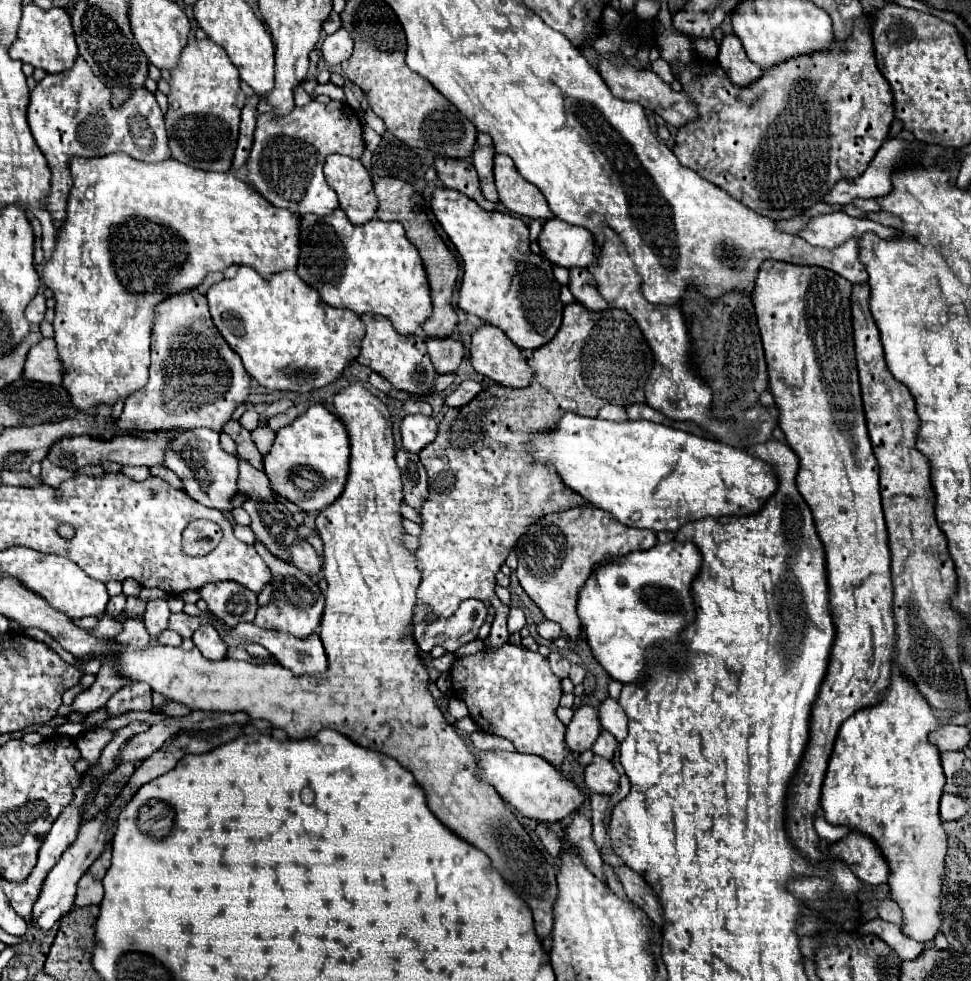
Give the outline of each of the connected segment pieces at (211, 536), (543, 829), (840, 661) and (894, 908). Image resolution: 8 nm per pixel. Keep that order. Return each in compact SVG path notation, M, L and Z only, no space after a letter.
M196 520L186 526L182 548L188 556L204 556L220 542L220 528L208 520Z
M540 822L540 824L536 826L536 834L540 836L542 844L546 846L546 850L548 850L552 856L558 856L558 854L560 854L560 850L562 850L562 838L560 838L554 830L550 830L550 826L546 826L544 822Z
M766 260L758 272L756 286L752 292L770 374L770 392L780 412L778 426L782 428L788 446L800 460L796 486L812 510L816 532L824 544L830 612L836 626L832 660L828 660L828 672L822 680L818 700L814 702L814 712L810 712L810 744L806 746L806 756L802 756L802 764L798 766L798 772L794 774L794 780L790 784L790 796L786 796L786 832L790 834L790 842L798 848L798 852L808 856L812 866L816 866L818 862L820 844L820 838L814 830L814 816L820 806L820 788L828 768L828 758L838 736L838 728L854 712L868 708L870 704L878 704L878 700L882 700L886 688L890 688L896 644L888 534L880 504L878 462L872 454L860 398L852 336L850 290L852 284L832 270Z
M886 898L886 900L882 900L882 902L878 904L878 916L880 916L882 920L894 922L894 924L898 924L898 926L902 924L902 912L900 912L898 904L892 902L890 898Z

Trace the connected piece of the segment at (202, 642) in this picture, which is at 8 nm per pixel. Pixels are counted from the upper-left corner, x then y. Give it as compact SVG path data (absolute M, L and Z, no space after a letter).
M210 624L200 626L194 632L192 640L198 646L198 650L202 652L202 656L206 656L208 660L224 660L224 658L228 658L228 646L220 638L220 634L216 632L214 626L210 626Z

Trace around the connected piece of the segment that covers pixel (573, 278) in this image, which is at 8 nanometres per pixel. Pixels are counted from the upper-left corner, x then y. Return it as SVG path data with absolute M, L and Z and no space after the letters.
M570 268L570 282L568 282L570 292L578 302L582 302L588 310L606 310L608 302L600 296L598 284L588 268Z

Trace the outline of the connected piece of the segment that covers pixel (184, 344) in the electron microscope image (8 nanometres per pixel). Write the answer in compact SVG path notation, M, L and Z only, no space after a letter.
M196 288L168 296L156 306L150 350L152 350L150 380L142 390L126 398L124 412L118 418L118 428L122 428L124 432L196 428L196 426L208 426L220 432L222 426L232 418L236 406L244 404L250 394L250 376L244 370L242 360L232 352L232 348L226 344L226 340L214 326L212 316L208 312L206 296L200 294Z

